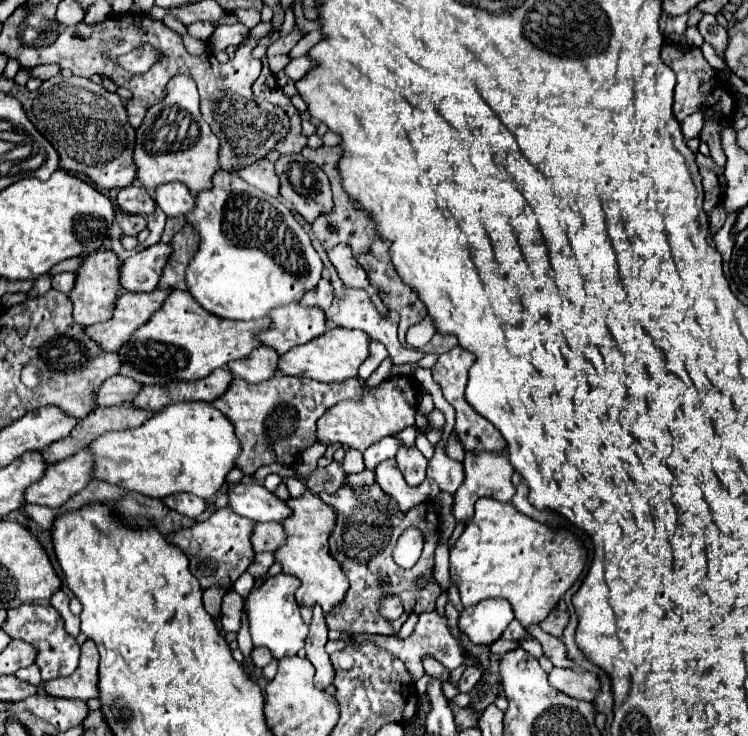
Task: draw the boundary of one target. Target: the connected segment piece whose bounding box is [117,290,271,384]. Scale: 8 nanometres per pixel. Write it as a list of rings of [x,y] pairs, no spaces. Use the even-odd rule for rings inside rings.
[[[173,290],[169,298],[165,300],[163,308],[151,316],[151,320],[141,326],[133,338],[117,352],[121,356],[121,372],[123,376],[129,376],[133,380],[141,380],[141,384],[169,384],[175,380],[201,380],[209,376],[215,368],[223,368],[229,364],[229,360],[239,360],[249,356],[253,348],[259,348],[261,342],[257,340],[257,334],[263,330],[269,330],[271,320],[265,316],[265,320],[221,320],[219,316],[213,316],[211,312],[205,312],[195,304],[195,300],[189,296],[189,292]]]

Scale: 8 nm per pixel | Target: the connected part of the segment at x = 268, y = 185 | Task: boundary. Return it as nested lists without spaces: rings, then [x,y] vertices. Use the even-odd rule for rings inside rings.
[[[259,160],[257,164],[251,164],[249,168],[241,168],[241,172],[237,172],[237,174],[251,186],[263,190],[265,194],[279,196],[279,178],[273,170],[273,162]]]

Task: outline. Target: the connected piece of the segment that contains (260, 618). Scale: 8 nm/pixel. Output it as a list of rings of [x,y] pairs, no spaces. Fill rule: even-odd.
[[[277,574],[267,578],[263,584],[255,586],[249,594],[247,594],[247,618],[249,618],[249,632],[253,638],[255,646],[267,646],[271,650],[271,654],[281,660],[287,656],[295,656],[307,640],[309,628],[303,624],[301,614],[299,614],[299,604],[295,600],[295,592],[299,588],[299,580],[295,576],[289,574]]]

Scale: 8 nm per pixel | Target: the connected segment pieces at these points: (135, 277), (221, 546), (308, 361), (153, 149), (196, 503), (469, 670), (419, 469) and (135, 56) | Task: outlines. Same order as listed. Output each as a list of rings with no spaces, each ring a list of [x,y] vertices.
[[[159,242],[127,258],[121,266],[121,286],[131,292],[153,292],[157,280],[161,280],[161,268],[165,268],[165,260],[169,260],[169,252],[173,252],[173,248]]]
[[[219,508],[211,518],[205,522],[197,522],[191,530],[179,530],[169,534],[167,540],[177,544],[187,558],[191,560],[191,572],[201,582],[201,588],[209,588],[213,584],[223,584],[231,588],[233,582],[247,570],[253,562],[253,546],[249,536],[253,536],[253,520],[245,520],[245,516],[237,516],[233,508]]]
[[[333,328],[327,330],[325,336],[319,336],[285,352],[281,356],[279,370],[287,376],[305,376],[319,382],[341,382],[347,378],[357,378],[357,370],[363,364],[365,356],[369,356],[369,336],[365,336],[365,332]]]
[[[175,76],[167,84],[167,96],[153,104],[137,128],[133,160],[137,164],[137,180],[147,190],[161,184],[183,182],[193,194],[211,188],[211,176],[219,170],[219,140],[199,112],[197,86],[189,76]]]
[[[183,492],[177,496],[167,496],[163,502],[187,518],[199,518],[201,512],[205,510],[205,500],[201,500],[199,496],[183,494]]]
[[[467,666],[463,676],[461,676],[461,682],[459,682],[459,692],[471,692],[483,678],[483,670],[477,668],[477,666]]]
[[[401,448],[397,452],[397,464],[409,486],[417,486],[425,480],[427,458],[417,448]]]
[[[147,46],[143,50],[135,50],[135,52],[129,52],[129,54],[121,54],[115,60],[127,72],[141,74],[141,72],[147,72],[151,68],[151,64],[155,62],[155,52]]]

